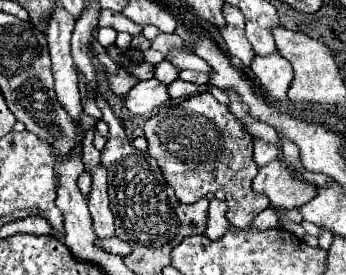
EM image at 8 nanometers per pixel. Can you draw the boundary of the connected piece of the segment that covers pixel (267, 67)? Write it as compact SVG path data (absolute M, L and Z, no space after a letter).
M272 53L266 57L260 57L260 55L254 57L250 69L266 97L278 103L288 101L288 87L294 79L294 73L292 73L290 63L280 53Z

